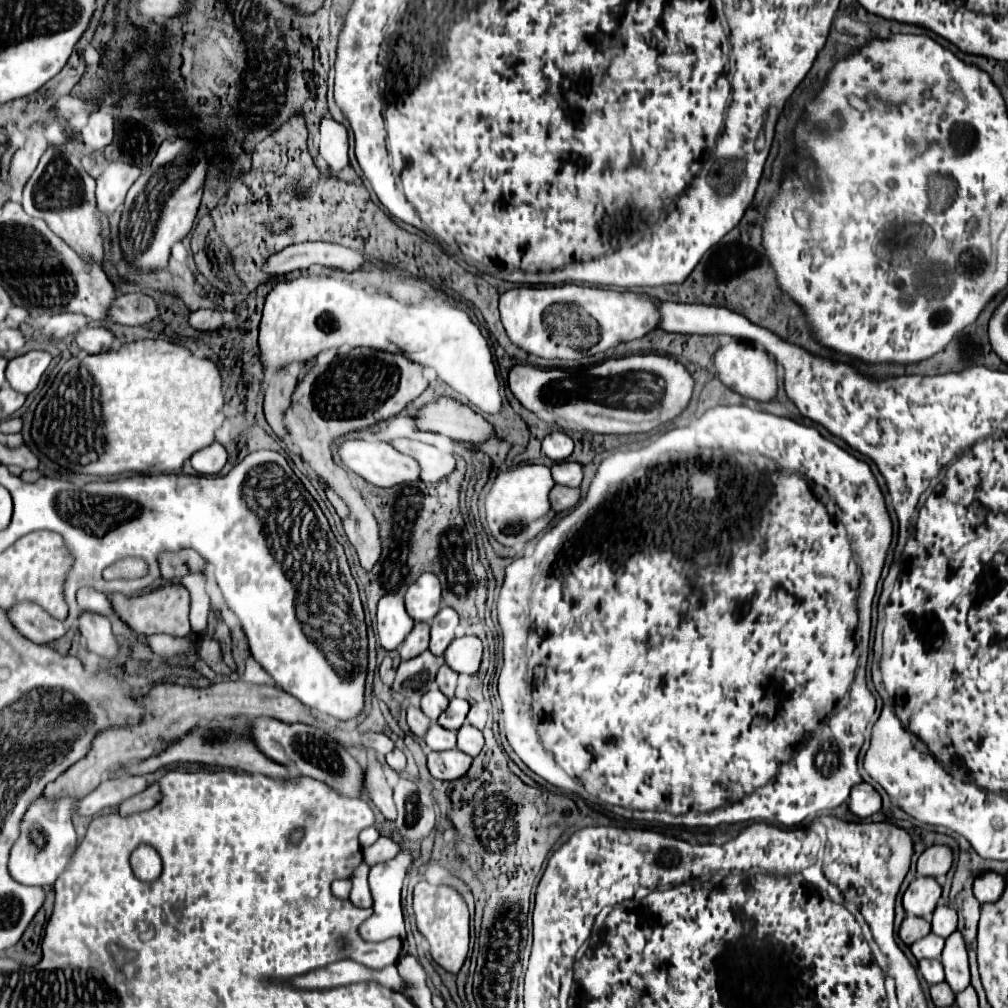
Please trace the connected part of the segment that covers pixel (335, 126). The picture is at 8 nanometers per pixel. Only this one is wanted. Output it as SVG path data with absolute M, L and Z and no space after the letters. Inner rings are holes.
M324 118L320 124L320 156L334 172L348 166L348 132L332 118Z

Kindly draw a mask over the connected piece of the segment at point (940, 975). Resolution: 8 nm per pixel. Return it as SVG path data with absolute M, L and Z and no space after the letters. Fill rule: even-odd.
M920 960L918 968L924 976L924 980L932 986L932 984L940 984L944 982L944 968L940 964L940 960Z

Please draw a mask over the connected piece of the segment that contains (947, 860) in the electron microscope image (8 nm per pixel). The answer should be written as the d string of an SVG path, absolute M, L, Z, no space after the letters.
M930 846L918 858L918 876L946 876L952 866L952 850L948 846Z

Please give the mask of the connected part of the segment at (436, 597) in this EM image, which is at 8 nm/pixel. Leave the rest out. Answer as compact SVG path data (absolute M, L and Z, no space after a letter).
M422 574L406 590L406 612L416 622L430 622L440 610L440 582L434 574Z

